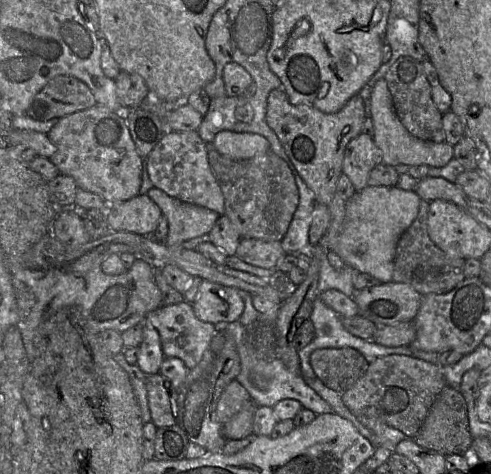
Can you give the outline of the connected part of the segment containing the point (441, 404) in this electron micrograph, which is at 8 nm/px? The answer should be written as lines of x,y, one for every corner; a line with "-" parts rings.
445,385
441,389
413,440
417,445
444,456
453,454
470,456
473,438
469,430
466,400
459,387

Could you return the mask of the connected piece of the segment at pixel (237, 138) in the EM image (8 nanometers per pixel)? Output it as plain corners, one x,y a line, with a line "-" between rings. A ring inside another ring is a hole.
222,130
214,138
213,146
232,160
247,160
271,150
269,141
256,133

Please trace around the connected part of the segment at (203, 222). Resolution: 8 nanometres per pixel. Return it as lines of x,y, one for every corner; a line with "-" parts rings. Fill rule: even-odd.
154,187
146,195
167,219
168,235
164,244
170,247
181,246
187,240
209,234
220,216
208,208
182,202

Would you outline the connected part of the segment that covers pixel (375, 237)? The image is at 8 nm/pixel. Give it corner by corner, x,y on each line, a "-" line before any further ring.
367,186
356,192
346,201
343,230
332,251
358,272
370,274
381,283
393,281
397,243
416,219
420,202
414,190
398,186

